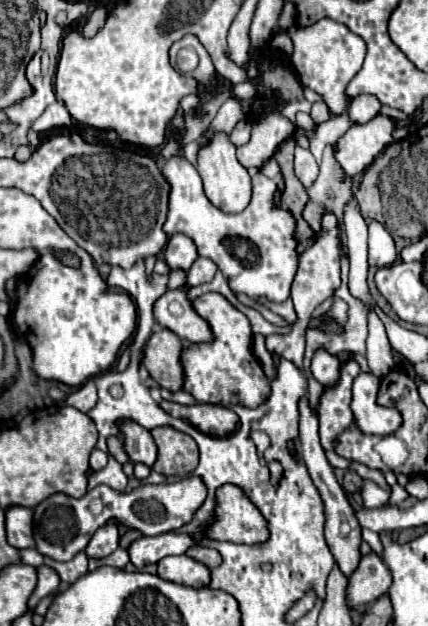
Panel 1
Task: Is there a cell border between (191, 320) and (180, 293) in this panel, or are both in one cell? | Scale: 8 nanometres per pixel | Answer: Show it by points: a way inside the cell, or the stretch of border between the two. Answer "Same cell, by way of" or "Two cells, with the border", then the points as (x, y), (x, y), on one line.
Same cell, by way of (186, 307)

